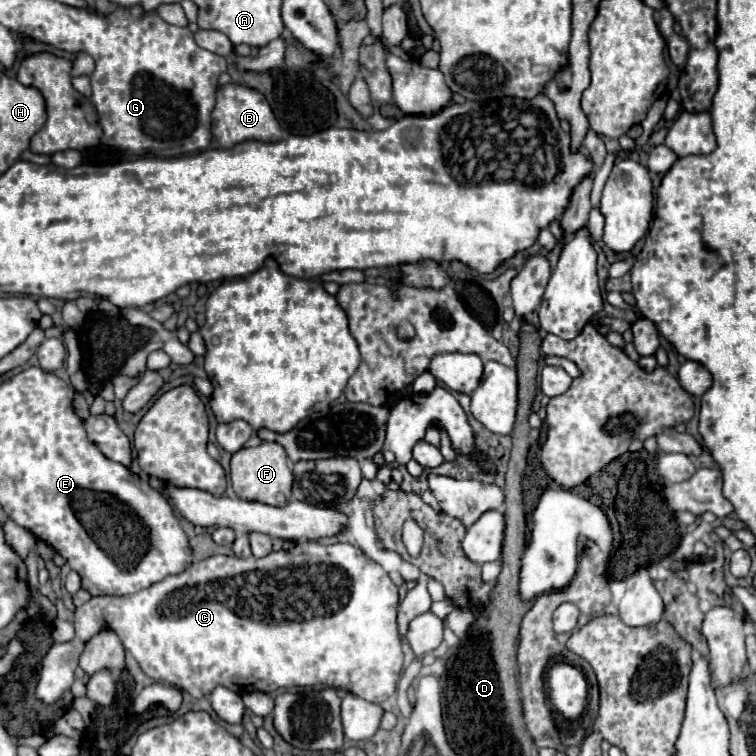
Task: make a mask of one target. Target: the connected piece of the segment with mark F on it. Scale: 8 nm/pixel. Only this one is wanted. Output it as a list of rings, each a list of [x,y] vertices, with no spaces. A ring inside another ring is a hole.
[[[262,442],[260,446],[254,446],[254,448],[242,448],[240,452],[232,456],[230,468],[232,468],[230,478],[232,478],[234,492],[242,500],[256,500],[256,502],[272,504],[272,506],[288,504],[294,476],[288,466],[288,456],[280,444]]]

